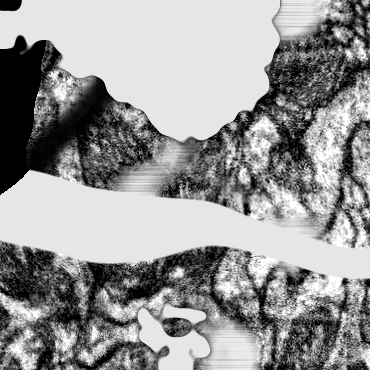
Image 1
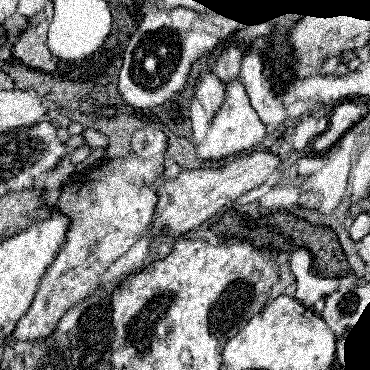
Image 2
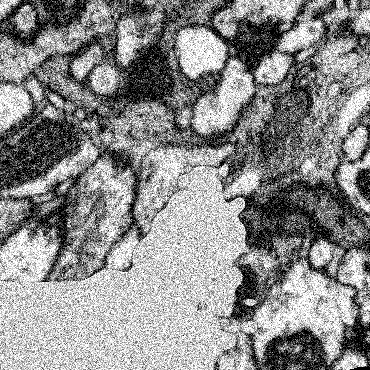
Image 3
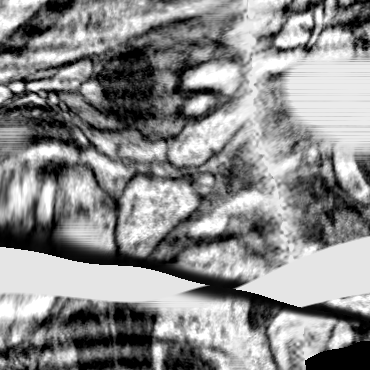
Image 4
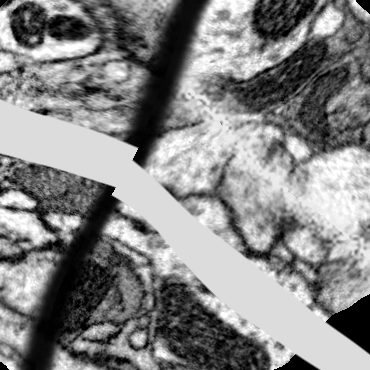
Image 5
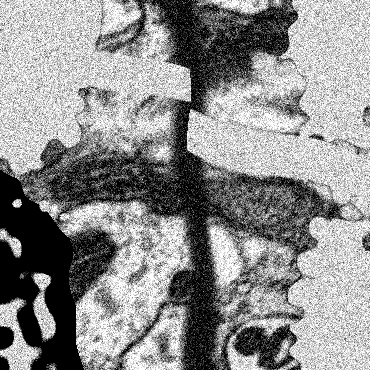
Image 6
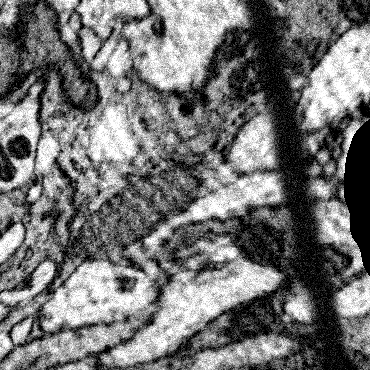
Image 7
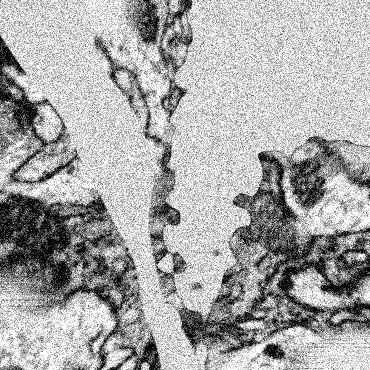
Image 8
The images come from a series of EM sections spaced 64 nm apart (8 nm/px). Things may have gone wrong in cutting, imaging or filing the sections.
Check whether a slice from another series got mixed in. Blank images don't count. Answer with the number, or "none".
1

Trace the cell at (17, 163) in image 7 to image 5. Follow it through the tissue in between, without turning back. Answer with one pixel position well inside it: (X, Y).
(37, 11)

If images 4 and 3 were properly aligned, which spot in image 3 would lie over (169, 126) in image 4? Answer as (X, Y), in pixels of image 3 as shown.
(184, 101)

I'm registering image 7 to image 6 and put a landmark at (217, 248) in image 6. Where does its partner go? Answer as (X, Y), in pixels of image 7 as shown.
(121, 158)

